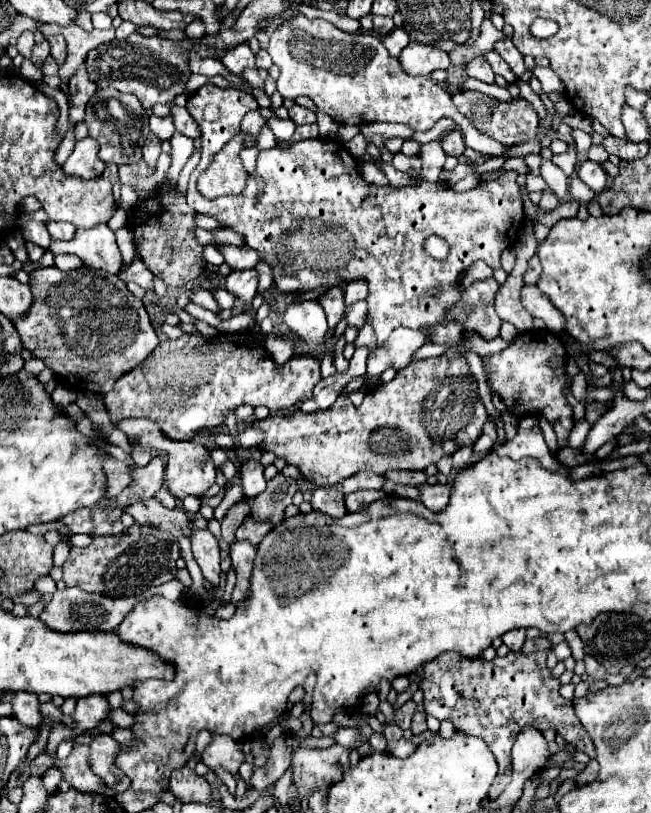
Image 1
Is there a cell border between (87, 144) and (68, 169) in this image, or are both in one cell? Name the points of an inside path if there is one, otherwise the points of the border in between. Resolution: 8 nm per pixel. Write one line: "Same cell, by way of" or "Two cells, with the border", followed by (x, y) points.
Same cell, by way of (76, 156)

